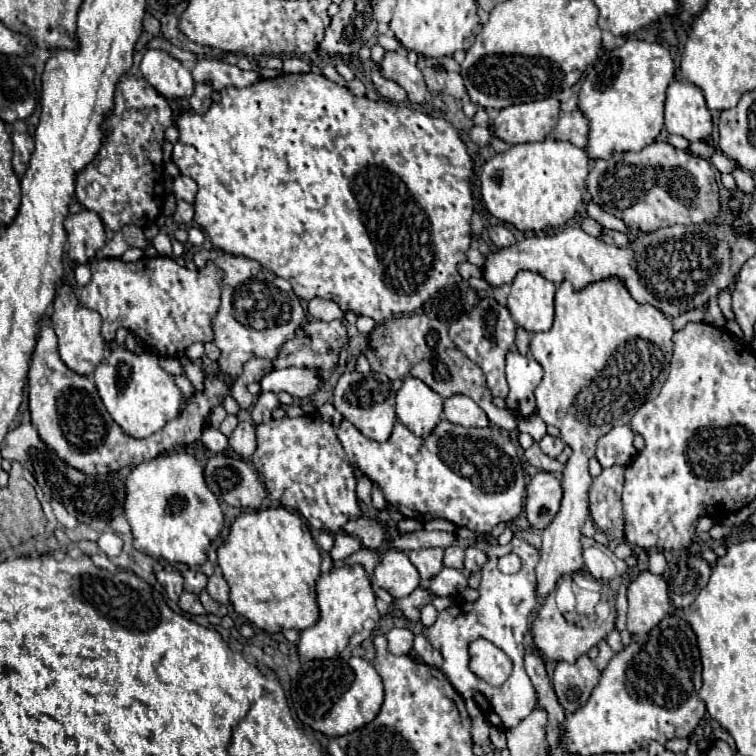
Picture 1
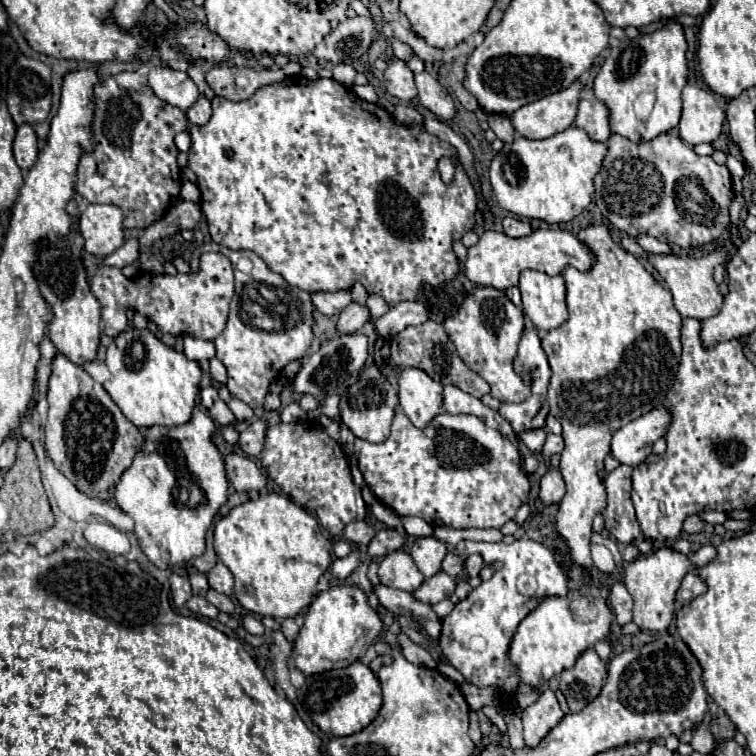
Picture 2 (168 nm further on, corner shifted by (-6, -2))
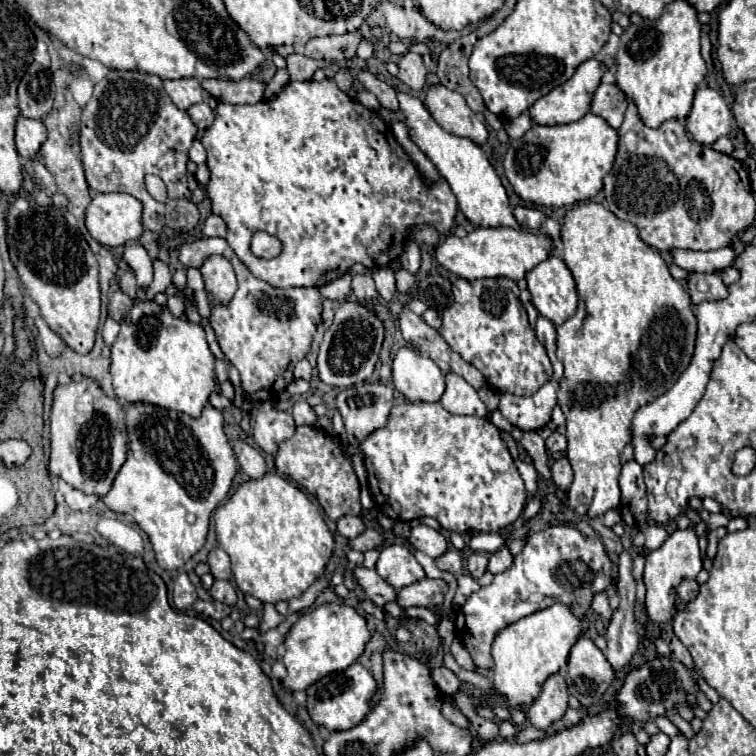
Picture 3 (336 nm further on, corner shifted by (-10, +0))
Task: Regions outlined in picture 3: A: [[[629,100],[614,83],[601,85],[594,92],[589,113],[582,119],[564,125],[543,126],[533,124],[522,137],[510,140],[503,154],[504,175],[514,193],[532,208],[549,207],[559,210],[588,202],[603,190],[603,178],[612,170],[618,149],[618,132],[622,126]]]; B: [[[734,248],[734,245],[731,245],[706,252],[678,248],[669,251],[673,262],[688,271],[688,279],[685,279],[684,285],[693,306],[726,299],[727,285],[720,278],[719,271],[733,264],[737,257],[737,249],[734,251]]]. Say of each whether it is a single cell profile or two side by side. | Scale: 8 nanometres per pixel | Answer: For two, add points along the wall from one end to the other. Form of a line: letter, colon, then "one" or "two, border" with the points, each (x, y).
A: two, border (589, 112), (601, 116), (616, 130)
B: two, border (688, 272), (703, 272), (718, 272)

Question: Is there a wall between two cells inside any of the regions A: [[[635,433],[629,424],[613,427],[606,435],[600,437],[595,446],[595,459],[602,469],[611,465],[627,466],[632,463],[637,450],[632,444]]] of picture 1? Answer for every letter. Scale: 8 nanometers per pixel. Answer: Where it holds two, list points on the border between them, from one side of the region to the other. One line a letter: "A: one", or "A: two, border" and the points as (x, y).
A: one

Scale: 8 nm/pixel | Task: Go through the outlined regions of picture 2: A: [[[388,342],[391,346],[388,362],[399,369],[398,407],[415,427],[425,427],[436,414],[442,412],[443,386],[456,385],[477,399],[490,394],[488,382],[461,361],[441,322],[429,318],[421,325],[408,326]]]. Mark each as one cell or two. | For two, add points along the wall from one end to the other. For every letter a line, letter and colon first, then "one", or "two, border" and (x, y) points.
A: two, border (399, 370), (406, 366), (422, 368), (442, 386)

